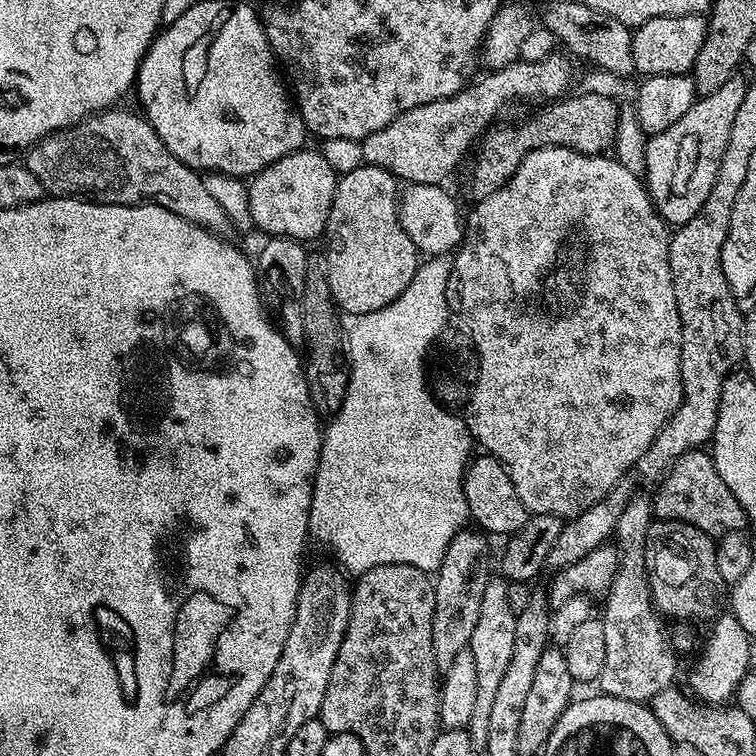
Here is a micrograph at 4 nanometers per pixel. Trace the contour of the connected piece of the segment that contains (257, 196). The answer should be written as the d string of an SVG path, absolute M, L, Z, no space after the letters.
M301 150L278 158L270 166L251 177L248 184L250 194L250 214L252 223L258 229L268 232L269 237L289 236L292 240L319 241L324 235L324 227L334 202L334 190L338 173L326 162L319 151Z

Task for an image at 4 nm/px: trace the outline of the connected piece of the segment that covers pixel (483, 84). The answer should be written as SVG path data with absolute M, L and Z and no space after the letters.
M560 50L551 52L549 56L542 58L542 62L533 64L519 59L515 64L489 71L489 76L484 76L481 80L473 79L464 91L450 98L438 98L438 102L414 106L414 110L398 114L398 118L394 118L390 126L374 130L374 134L363 140L364 163L378 166L408 184L443 185L444 179L463 162L464 155L466 160L473 145L493 127L495 120L492 119L507 104L512 104L515 100L552 102L563 97L569 91L568 82L572 78L571 62L573 63Z

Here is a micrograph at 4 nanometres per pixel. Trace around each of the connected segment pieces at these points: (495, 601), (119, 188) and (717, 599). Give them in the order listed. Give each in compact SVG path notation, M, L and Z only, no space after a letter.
M493 575L486 582L486 594L482 594L482 611L478 614L478 623L474 625L474 634L470 634L468 649L474 654L474 671L478 674L478 691L474 693L474 714L470 725L473 745L483 745L486 738L486 722L490 722L490 705L494 702L502 677L506 675L506 666L510 666L510 657L514 654L514 626L517 609L512 608L508 597L509 581L503 576Z
M105 110L97 112L95 116L87 116L71 128L65 128L62 132L51 132L27 149L26 167L30 174L34 174L34 178L38 178L38 182L42 182L45 193L53 197L83 198L98 204L157 204L178 214L178 218L186 218L214 233L227 233L230 225L226 214L222 206L218 206L218 201L207 192L203 175L178 162L178 158L174 158L174 154L166 150L162 138L158 138L158 134L143 115L135 116L132 112L116 111Z
M665 520L662 528L664 548L650 546L644 552L648 588L652 592L652 603L657 613L664 618L669 616L672 620L680 620L676 622L711 621L721 611L720 603L726 600L724 572L716 557L717 541L686 522Z

